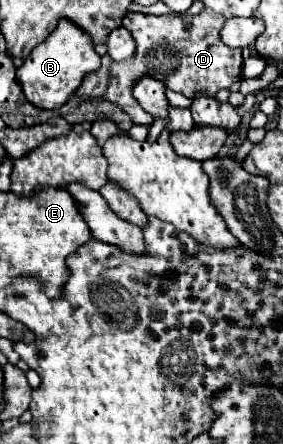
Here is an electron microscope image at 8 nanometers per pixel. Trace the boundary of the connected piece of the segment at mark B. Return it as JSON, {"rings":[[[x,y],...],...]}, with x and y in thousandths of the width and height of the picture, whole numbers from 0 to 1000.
{"rings":[[[208,45],[194,72],[152,90],[152,99],[131,99],[110,122],[81,135],[81,149],[60,153],[60,176],[74,185],[74,198],[110,234],[131,243],[208,243],[237,230],[237,221],[286,194],[286,180],[307,162],[343,158],[357,149],[357,126],[336,117],[336,104],[322,99],[322,86],[251,54],[251,45]]]}

